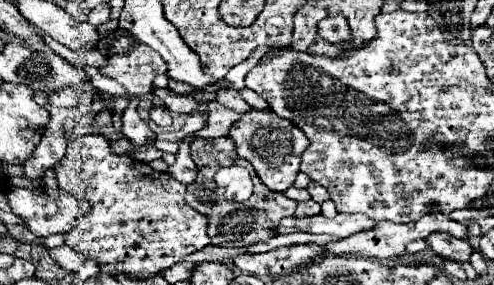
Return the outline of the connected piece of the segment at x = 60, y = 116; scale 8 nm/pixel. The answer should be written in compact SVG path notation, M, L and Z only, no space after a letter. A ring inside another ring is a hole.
M47 105L47 111L51 113L51 121L45 127L45 135L41 143L35 147L33 157L23 165L25 167L25 177L27 179L39 179L47 169L51 169L67 149L67 139L63 125L67 119L77 119L75 107L53 107Z

